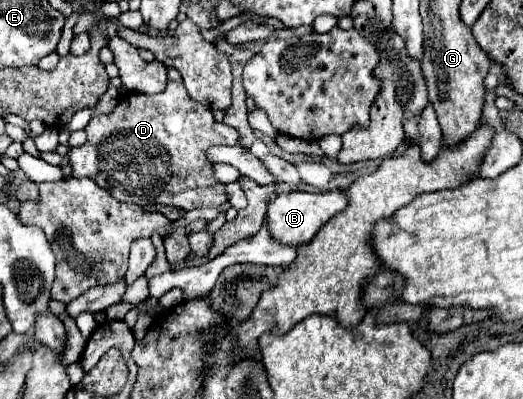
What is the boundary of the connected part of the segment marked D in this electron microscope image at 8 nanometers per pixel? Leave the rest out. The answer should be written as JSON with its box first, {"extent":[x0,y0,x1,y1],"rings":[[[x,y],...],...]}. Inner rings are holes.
{"extent":[68,67,238,211],"rings":[[[174,67],[168,69],[168,83],[164,91],[156,95],[126,93],[112,113],[94,115],[84,131],[88,133],[88,141],[82,147],[72,147],[68,153],[72,175],[94,179],[98,187],[106,189],[118,201],[138,205],[174,205],[184,211],[220,207],[226,201],[224,185],[214,181],[214,175],[210,173],[212,163],[206,161],[204,151],[212,145],[236,145],[238,133],[224,123],[218,125],[210,109],[198,105],[194,99],[188,97],[182,85],[182,77]]]}

